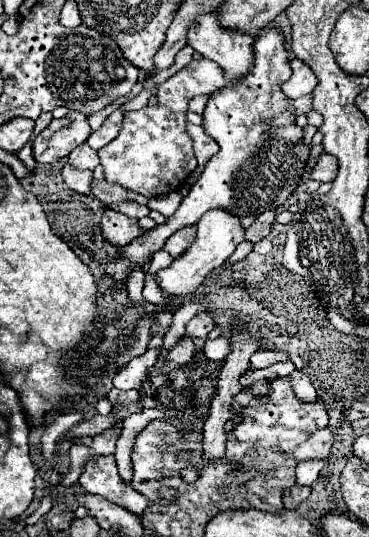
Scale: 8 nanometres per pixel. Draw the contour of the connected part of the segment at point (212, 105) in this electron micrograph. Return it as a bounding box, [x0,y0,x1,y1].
[108,28,308,282]

